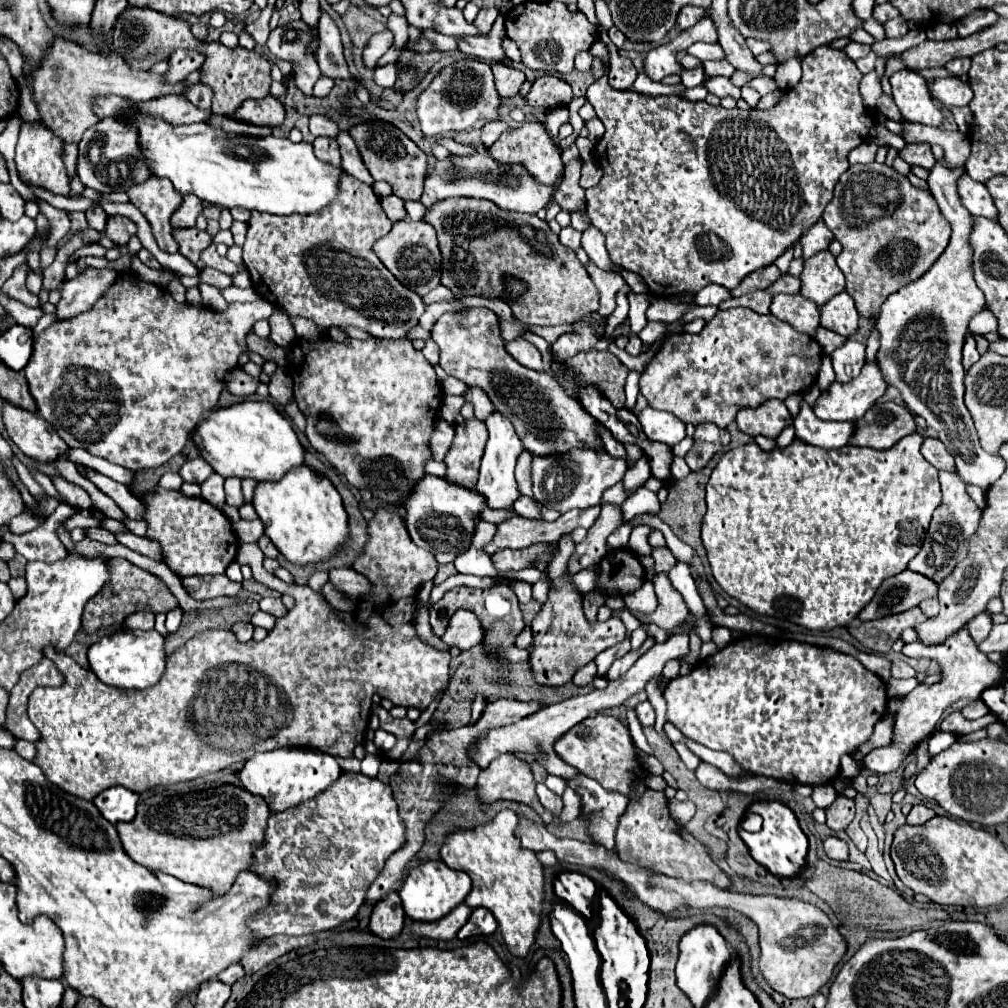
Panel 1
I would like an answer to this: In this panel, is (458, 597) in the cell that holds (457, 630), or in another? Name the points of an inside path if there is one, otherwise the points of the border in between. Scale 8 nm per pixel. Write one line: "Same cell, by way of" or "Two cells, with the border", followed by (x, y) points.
Two cells, with the border (441, 636), (445, 633), (453, 614), (457, 610), (467, 609), (476, 614), (481, 623), (485, 637), (483, 644)

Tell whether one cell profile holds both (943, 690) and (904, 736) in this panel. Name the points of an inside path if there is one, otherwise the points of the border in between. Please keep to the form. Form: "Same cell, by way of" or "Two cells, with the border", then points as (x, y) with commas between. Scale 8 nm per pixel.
Same cell, by way of (926, 711)

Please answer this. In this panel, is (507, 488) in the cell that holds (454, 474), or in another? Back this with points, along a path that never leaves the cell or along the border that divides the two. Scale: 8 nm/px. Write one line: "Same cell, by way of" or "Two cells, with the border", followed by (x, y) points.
Two cells, with the border (475, 489), (475, 486), (478, 482), (478, 475), (480, 474), (480, 463), (488, 440), (488, 430), (486, 429), (484, 421)

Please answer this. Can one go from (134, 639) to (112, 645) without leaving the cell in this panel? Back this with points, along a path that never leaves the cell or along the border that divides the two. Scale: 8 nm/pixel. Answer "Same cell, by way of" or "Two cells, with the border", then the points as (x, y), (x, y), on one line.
Same cell, by way of (123, 647)

